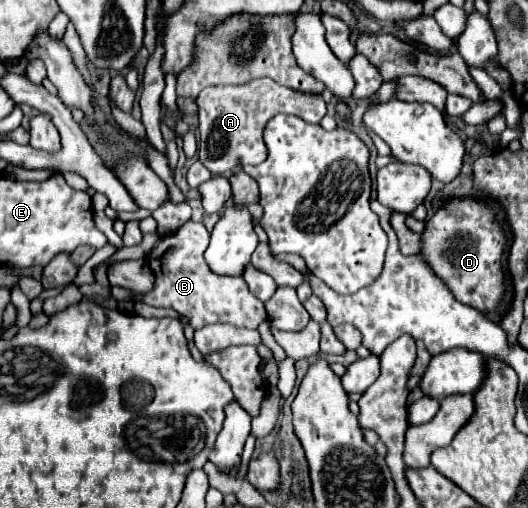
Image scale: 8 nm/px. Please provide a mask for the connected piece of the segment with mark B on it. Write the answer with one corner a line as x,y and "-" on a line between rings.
192,220
186,222
178,232
162,236
148,254
148,266
156,276
154,288
144,294
134,294
128,288
112,286
112,298
116,302
144,302
150,306
174,308
184,318
188,318
194,330
206,324
218,324
218,322
256,330
262,322
268,320
264,304
250,294
244,278
218,276
208,268
202,256
202,252
208,248
208,240
210,240
210,234
204,228
204,224
192,222

